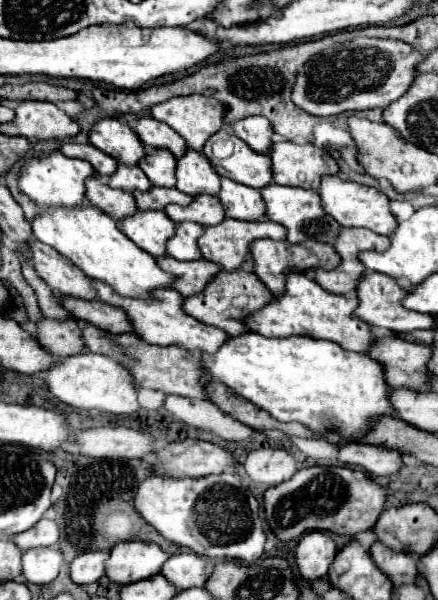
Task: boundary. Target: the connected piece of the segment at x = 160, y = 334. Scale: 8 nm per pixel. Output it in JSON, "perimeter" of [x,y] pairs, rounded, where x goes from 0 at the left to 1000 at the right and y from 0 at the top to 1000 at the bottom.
{"perimeter":[[[215,468],[215,478],[224,485],[224,498],[233,498],[251,508],[279,512],[297,525],[297,535],[306,538],[306,548],[315,552],[311,558],[320,565],[338,568],[338,572],[352,572],[352,575],[411,575],[411,578],[434,582],[434,585],[479,588],[479,585],[498,585],[498,578],[507,578],[507,572],[516,572],[516,565],[525,565],[525,558],[516,552],[507,552],[498,545],[484,545],[484,542],[466,542],[452,532],[425,525],[420,515],[416,515],[420,495],[397,482],[352,485],[352,502],[338,505],[329,498],[274,495],[242,472],[228,472],[228,468]]]}

